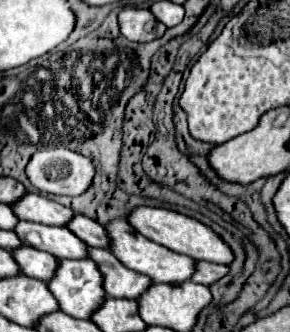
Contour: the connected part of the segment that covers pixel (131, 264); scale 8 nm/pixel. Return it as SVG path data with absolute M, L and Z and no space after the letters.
M112 220L106 224L106 232L110 232L110 252L130 270L146 274L152 282L166 282L166 284L180 284L184 280L190 280L194 274L194 260L182 254L176 254L148 238L142 238L140 232L136 232L126 220Z

